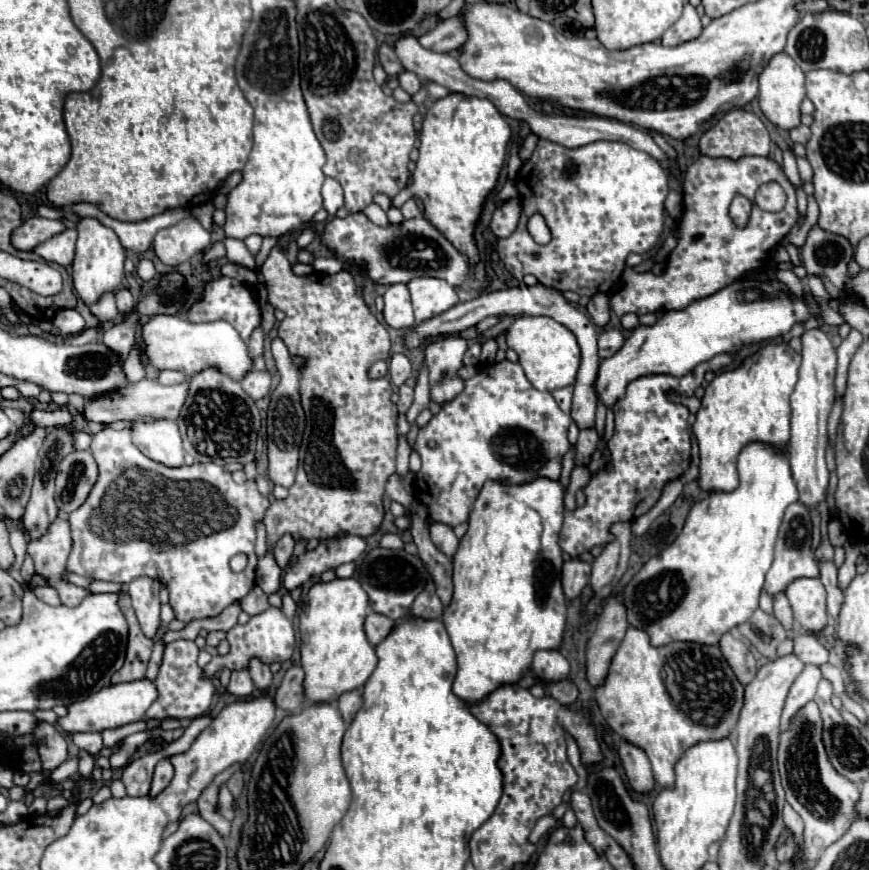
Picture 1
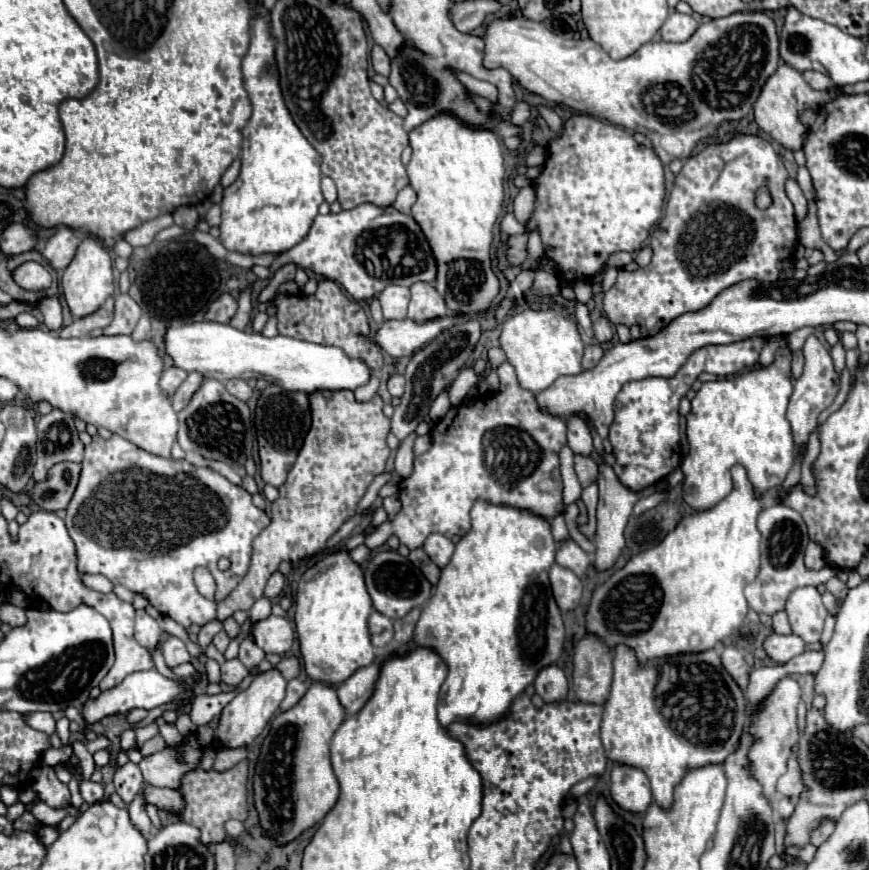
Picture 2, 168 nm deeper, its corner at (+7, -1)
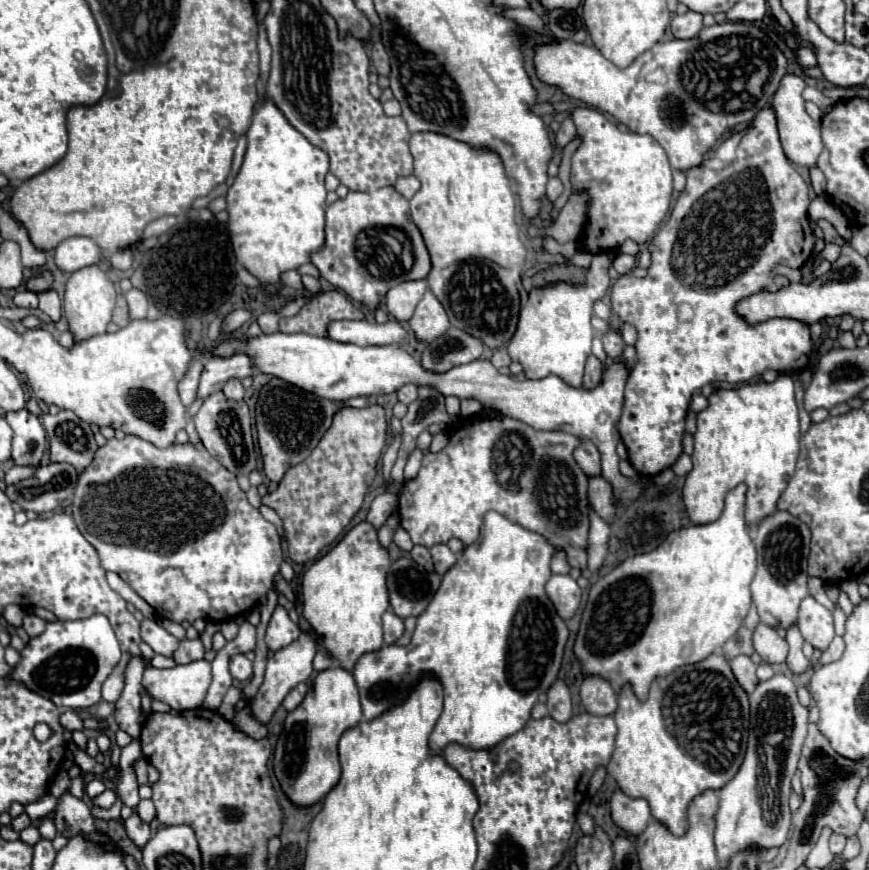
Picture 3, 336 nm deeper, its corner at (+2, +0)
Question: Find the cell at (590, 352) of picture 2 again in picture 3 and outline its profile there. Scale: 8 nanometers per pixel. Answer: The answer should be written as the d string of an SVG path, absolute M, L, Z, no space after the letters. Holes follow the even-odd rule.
M589 357L587 367L585 367L585 377L583 377L583 387L593 389L601 381L601 363L597 357Z

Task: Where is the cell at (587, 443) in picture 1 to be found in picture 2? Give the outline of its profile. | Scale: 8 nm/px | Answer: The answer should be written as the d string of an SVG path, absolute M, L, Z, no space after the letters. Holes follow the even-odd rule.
M576 454L574 456L574 464L576 464L576 474L582 482L582 486L586 488L592 480L596 480L596 474L598 474L598 466L594 464L594 460L590 456L582 456L582 454Z

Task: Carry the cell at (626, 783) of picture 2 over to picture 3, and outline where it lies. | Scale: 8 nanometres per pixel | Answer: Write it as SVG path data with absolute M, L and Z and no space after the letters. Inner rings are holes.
M617 789L611 797L611 819L627 837L637 837L651 821L651 811L645 799L631 799Z

